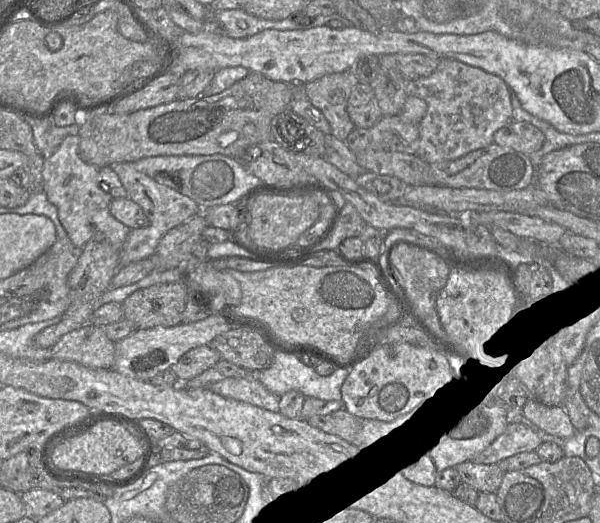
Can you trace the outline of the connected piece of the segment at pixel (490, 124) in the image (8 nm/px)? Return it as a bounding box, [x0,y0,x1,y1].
[407,59,513,163]

